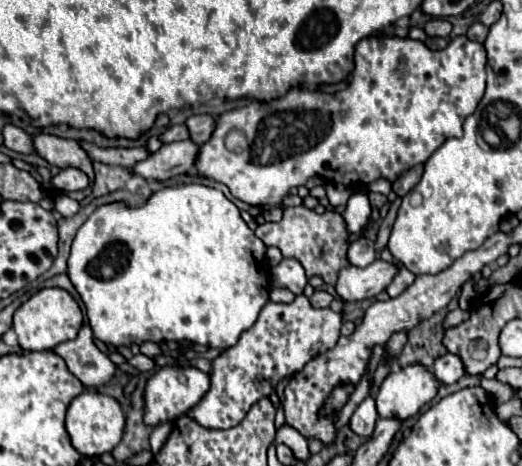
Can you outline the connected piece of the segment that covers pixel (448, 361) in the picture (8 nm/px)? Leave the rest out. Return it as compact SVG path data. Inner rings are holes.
M446 353L434 361L432 373L440 383L456 383L460 377L464 377L462 361L458 361L458 357L452 353Z

